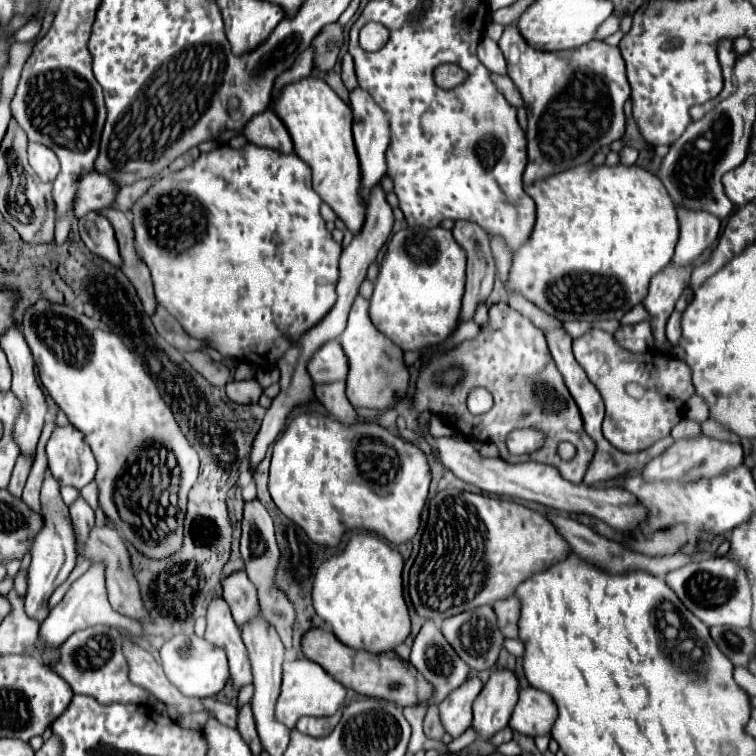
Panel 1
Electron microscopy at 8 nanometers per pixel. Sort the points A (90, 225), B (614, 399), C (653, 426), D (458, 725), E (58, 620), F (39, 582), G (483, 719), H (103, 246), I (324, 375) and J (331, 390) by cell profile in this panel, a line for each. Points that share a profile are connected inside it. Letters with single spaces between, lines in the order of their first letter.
A H
B C
D
E
F
G
I
J

